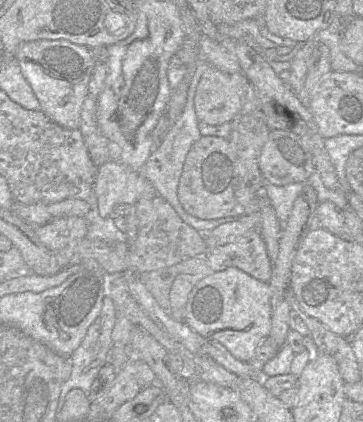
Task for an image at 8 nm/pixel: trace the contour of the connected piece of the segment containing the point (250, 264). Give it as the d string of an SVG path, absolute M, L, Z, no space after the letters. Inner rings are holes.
M258 229L225 245L207 244L204 257L213 272L234 266L263 282L272 276L273 262Z

